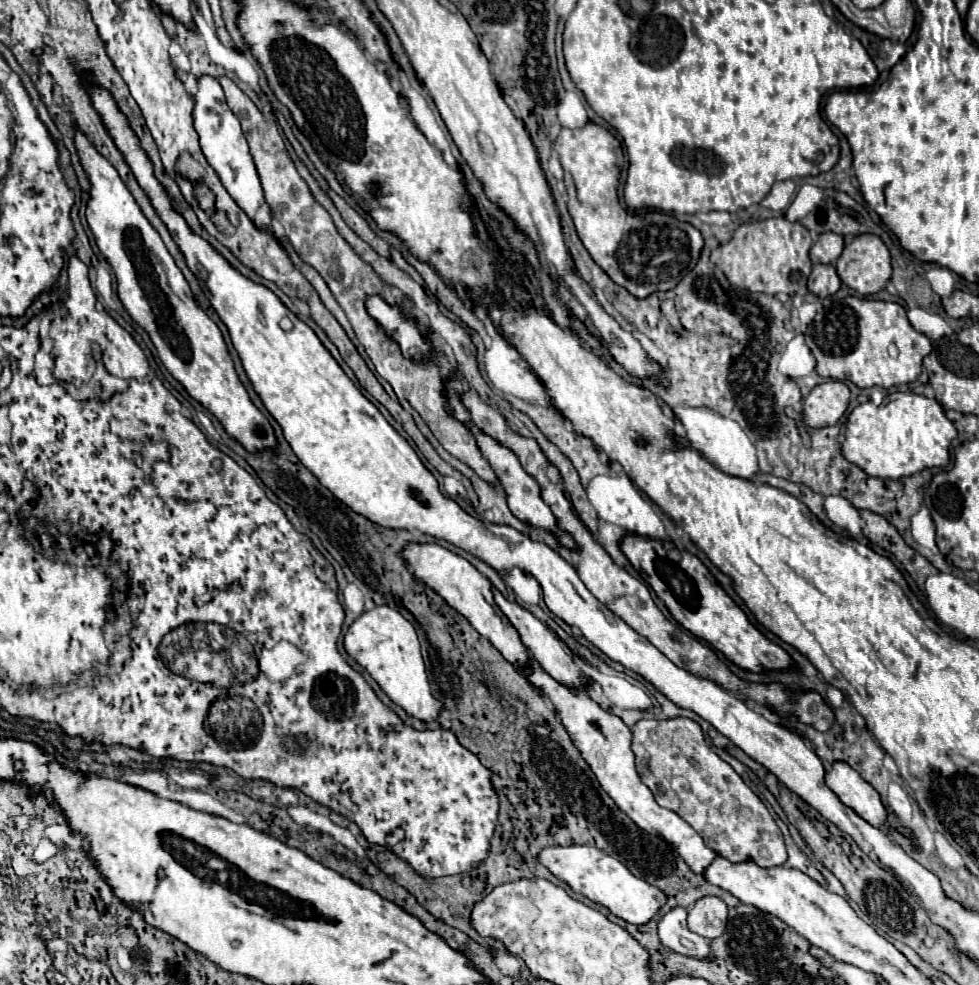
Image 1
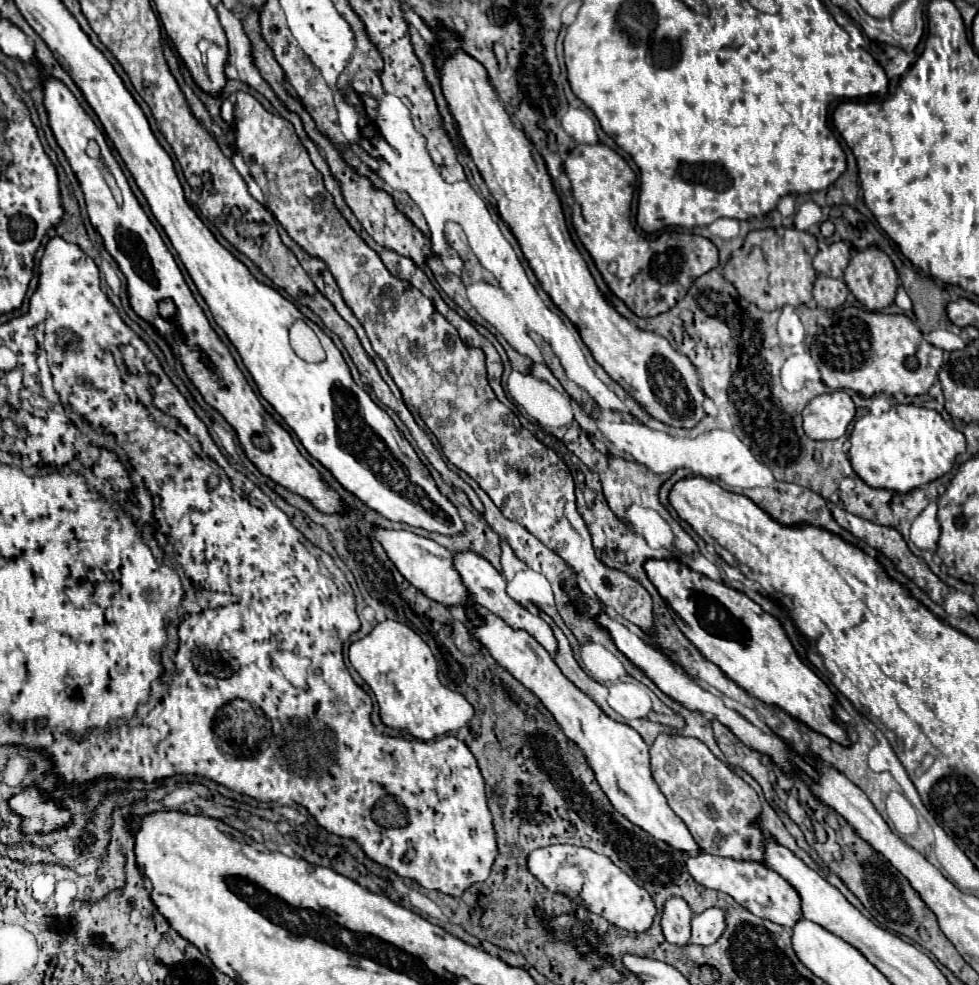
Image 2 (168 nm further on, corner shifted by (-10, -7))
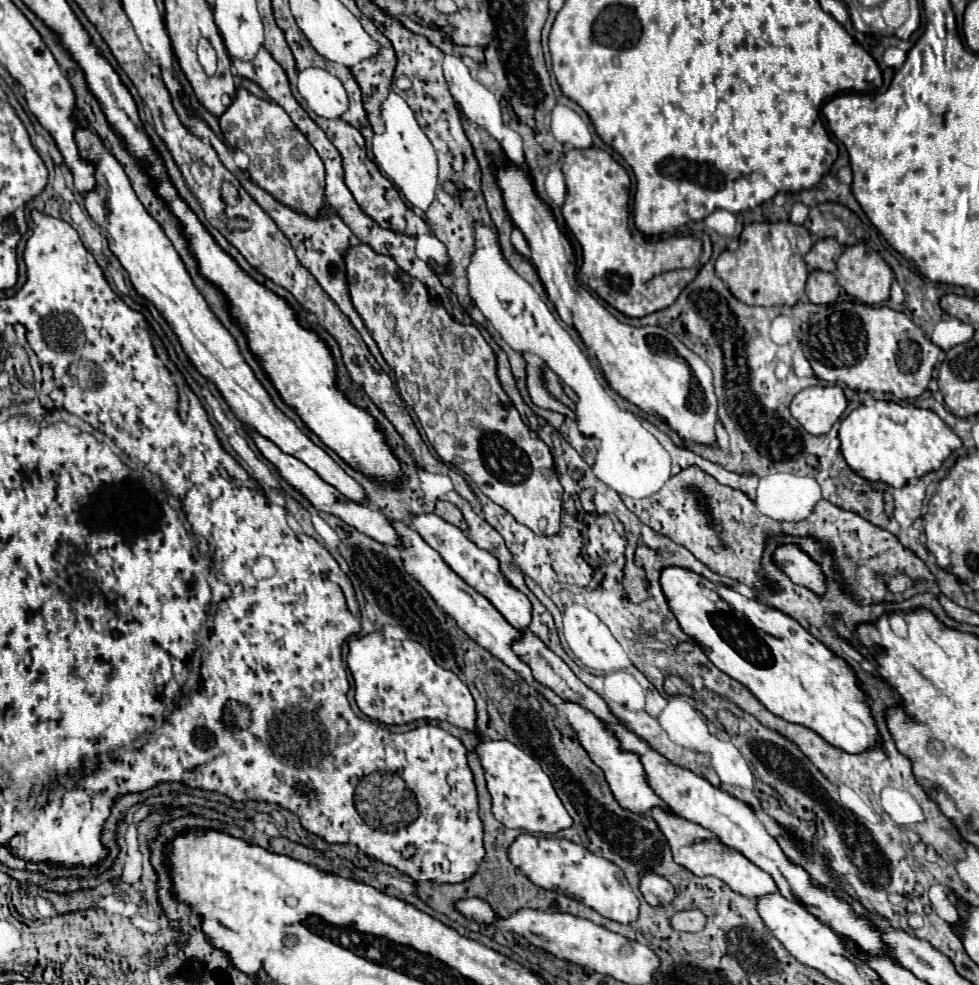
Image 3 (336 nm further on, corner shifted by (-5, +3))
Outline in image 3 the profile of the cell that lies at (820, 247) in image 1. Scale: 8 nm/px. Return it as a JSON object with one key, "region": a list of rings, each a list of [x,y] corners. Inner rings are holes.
{"region":[[[834,237],[818,239],[812,249],[804,255],[804,261],[808,263],[810,269],[820,269],[820,271],[836,271],[836,261],[842,255],[842,245]]]}

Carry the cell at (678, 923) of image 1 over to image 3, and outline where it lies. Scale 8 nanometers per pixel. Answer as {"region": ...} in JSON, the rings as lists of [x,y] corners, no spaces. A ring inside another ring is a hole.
{"region":[[[644,875],[644,879],[640,879],[640,891],[652,907],[660,907],[662,903],[672,903],[676,897],[672,883],[668,883],[660,875]]]}

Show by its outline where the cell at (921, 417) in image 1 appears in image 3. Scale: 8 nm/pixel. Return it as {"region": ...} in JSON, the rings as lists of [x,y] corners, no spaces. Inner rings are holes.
{"region":[[[894,401],[860,405],[840,423],[838,437],[842,455],[854,473],[892,487],[902,487],[914,477],[936,471],[954,449],[962,447],[960,437],[934,411]]]}

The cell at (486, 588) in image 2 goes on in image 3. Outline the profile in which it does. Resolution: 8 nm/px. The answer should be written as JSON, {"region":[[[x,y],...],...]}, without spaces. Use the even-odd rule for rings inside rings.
{"region":[[[432,513],[430,515],[418,515],[418,517],[414,517],[412,519],[412,527],[416,527],[416,531],[420,533],[420,537],[432,549],[436,549],[442,555],[442,559],[446,561],[446,565],[454,573],[458,573],[470,587],[474,587],[480,595],[484,595],[504,615],[504,619],[510,625],[514,625],[518,629],[528,629],[530,627],[530,623],[532,623],[532,605],[530,605],[528,597],[524,593],[520,593],[518,589],[514,589],[508,583],[508,579],[504,577],[504,573],[500,569],[500,561],[492,553],[476,547],[476,543],[472,543],[462,529],[458,529],[458,527],[442,521],[440,517],[436,517]]]}

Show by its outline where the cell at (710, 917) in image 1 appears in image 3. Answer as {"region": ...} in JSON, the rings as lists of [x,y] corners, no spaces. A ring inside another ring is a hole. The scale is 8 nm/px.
{"region":[[[688,909],[688,911],[680,911],[672,917],[670,925],[674,925],[676,931],[702,931],[706,925],[706,915],[700,909]]]}

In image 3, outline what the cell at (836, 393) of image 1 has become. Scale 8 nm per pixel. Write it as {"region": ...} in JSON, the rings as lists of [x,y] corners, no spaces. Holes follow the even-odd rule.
{"region":[[[816,385],[796,395],[790,403],[790,411],[808,433],[824,435],[840,419],[846,405],[848,399],[838,385]]]}

